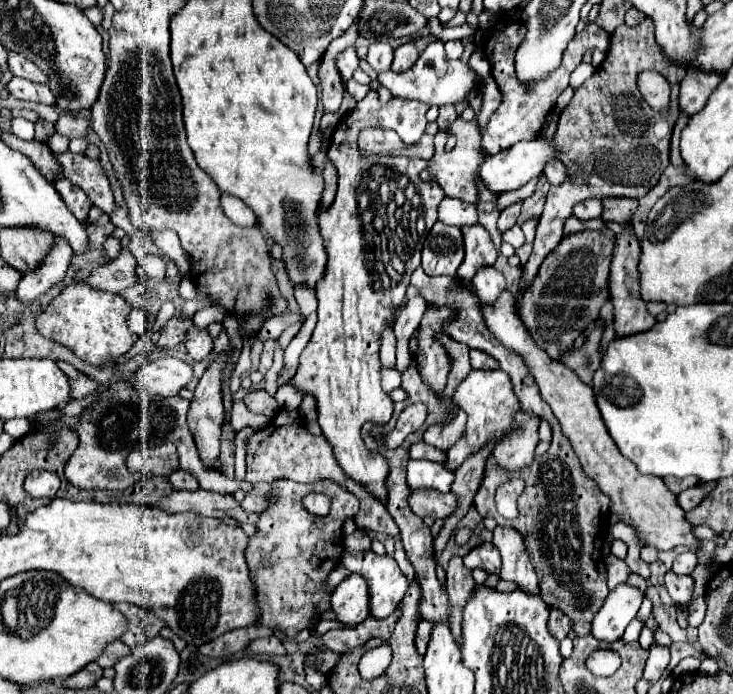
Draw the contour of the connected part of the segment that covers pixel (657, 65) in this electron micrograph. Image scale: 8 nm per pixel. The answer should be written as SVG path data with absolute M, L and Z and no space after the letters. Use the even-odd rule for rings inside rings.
M649 17L637 27L619 25L615 29L615 33L611 35L611 47L607 49L605 61L579 89L575 89L573 99L559 115L559 127L553 141L561 145L559 159L565 165L569 165L571 173L569 179L565 179L559 187L549 189L545 209L539 217L533 253L527 265L523 267L517 301L521 301L521 293L533 281L545 257L563 239L563 225L567 217L573 215L571 209L575 203L591 197L641 199L659 181L661 173L669 165L669 139L673 125L679 117L677 93L683 77L685 77L683 67L665 61L655 41L653 21L649 21ZM643 69L659 71L671 85L671 103L665 115L655 113L637 89L637 75Z

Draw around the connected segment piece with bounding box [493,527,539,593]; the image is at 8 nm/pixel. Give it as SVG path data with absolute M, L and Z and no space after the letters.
M495 527L493 545L499 549L503 561L501 579L517 583L519 589L525 593L539 593L537 575L533 571L529 555L525 553L523 537L515 529Z

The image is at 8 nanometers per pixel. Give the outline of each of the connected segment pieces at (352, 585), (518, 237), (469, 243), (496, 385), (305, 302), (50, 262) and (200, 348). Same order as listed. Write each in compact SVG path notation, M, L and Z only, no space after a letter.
M351 573L341 585L337 585L331 595L331 609L335 619L347 629L365 621L369 617L369 593L363 577Z
M515 225L513 229L509 229L509 231L505 231L505 233L503 233L503 241L511 243L515 249L519 249L519 247L525 243L525 235L523 235L521 227L519 227L519 225Z
M481 225L463 227L465 237L465 261L457 269L457 277L471 281L481 267L491 267L497 259L497 251L489 239L489 233Z
M471 371L455 389L453 393L453 403L467 413L467 423L465 423L465 437L453 445L453 449L447 451L447 461L465 461L471 453L477 453L487 439L499 441L513 423L513 415L521 409L517 397L513 395L511 379L505 371Z
M298 285L294 289L294 296L303 318L307 318L312 312L317 310L318 301L315 291L309 289L306 285Z
M55 239L53 253L49 253L49 257L45 259L45 263L39 269L29 271L21 279L15 297L19 301L31 303L31 301L39 299L41 295L45 295L51 287L59 285L65 279L65 273L67 273L67 267L71 263L71 257L73 257L73 251L69 249L67 241L65 239L63 241Z
M191 327L191 331L187 333L185 347L187 347L189 355L193 357L193 361L203 361L203 359L207 359L207 357L211 355L211 351L213 351L213 341L211 341L207 329Z

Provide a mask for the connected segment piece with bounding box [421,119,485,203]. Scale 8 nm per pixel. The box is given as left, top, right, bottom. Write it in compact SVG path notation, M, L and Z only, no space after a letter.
M457 119L457 121L451 125L451 131L453 131L455 137L457 137L455 149L453 149L453 151L445 151L445 139L447 139L447 135L439 131L439 133L435 135L435 155L431 157L429 165L427 165L425 171L421 173L421 179L423 179L423 181L435 181L435 183L443 189L445 197L457 197L457 199L461 199L461 201L475 203L475 201L477 201L477 189L475 189L477 169L479 169L479 165L481 165L483 159L485 159L485 155L481 153L481 147L479 147L479 143L481 143L479 129L477 129L477 125L473 125L473 121L467 123L467 121L463 121L463 119Z

